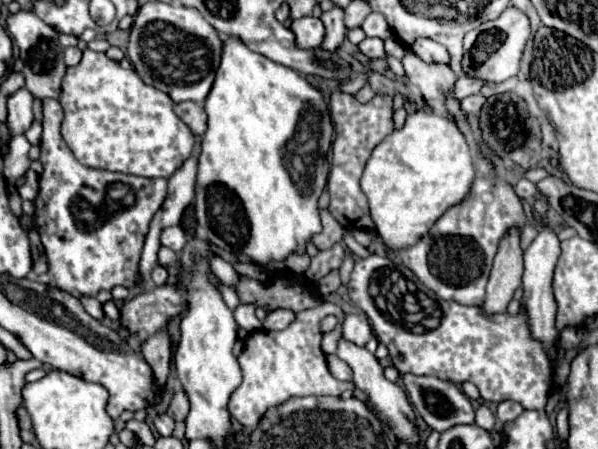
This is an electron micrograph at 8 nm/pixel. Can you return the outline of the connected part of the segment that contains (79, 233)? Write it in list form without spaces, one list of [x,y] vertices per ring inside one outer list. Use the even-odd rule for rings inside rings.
[[[43,100],[43,134],[41,134],[41,158],[43,174],[39,176],[39,194],[35,198],[35,230],[41,234],[41,242],[49,260],[49,286],[69,292],[71,296],[95,296],[99,290],[111,290],[113,286],[131,288],[137,280],[137,268],[149,222],[161,208],[167,196],[165,178],[143,178],[123,172],[95,170],[77,162],[61,136],[63,108],[57,100]]]

